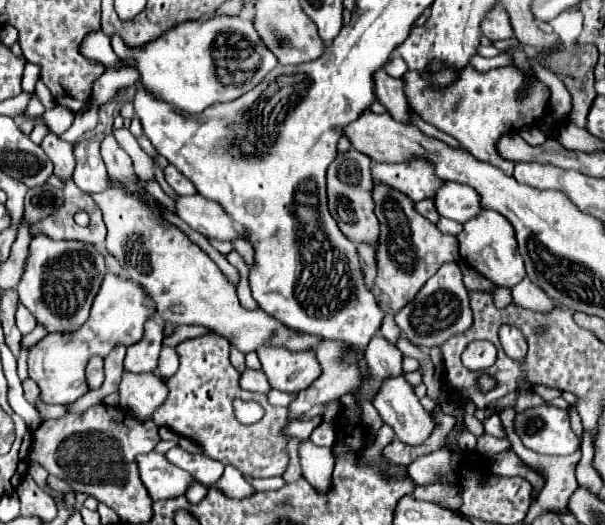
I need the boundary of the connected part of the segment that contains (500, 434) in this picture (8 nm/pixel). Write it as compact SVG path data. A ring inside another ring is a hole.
M490 415L488 419L482 421L482 425L484 425L484 431L486 431L486 433L490 433L490 435L494 435L494 437L498 437L498 439L504 439L504 437L506 437L504 427L502 427L502 421L500 421L498 415Z

